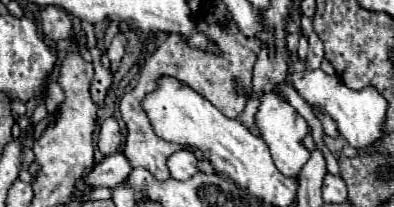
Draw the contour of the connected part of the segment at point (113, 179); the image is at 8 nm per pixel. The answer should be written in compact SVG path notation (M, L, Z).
M116 152L110 154L102 160L100 166L96 166L92 170L92 174L88 174L88 184L92 188L98 186L106 186L106 188L114 188L116 184L120 184L128 174L130 174L130 162L126 158L124 152Z

